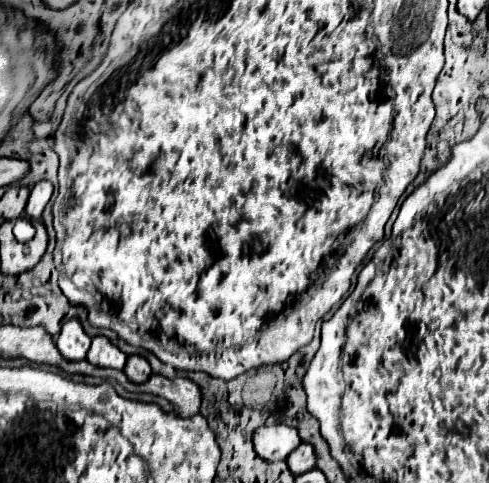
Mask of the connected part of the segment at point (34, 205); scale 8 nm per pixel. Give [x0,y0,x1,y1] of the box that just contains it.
[26,180,52,220]

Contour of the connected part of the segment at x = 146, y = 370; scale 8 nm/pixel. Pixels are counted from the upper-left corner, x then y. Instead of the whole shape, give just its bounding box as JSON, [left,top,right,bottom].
[124,356,152,384]

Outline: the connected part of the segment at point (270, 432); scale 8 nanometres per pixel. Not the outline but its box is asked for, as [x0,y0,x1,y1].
[252,424,300,462]

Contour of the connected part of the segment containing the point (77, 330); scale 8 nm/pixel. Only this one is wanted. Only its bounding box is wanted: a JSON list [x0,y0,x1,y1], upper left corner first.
[56,318,90,360]

